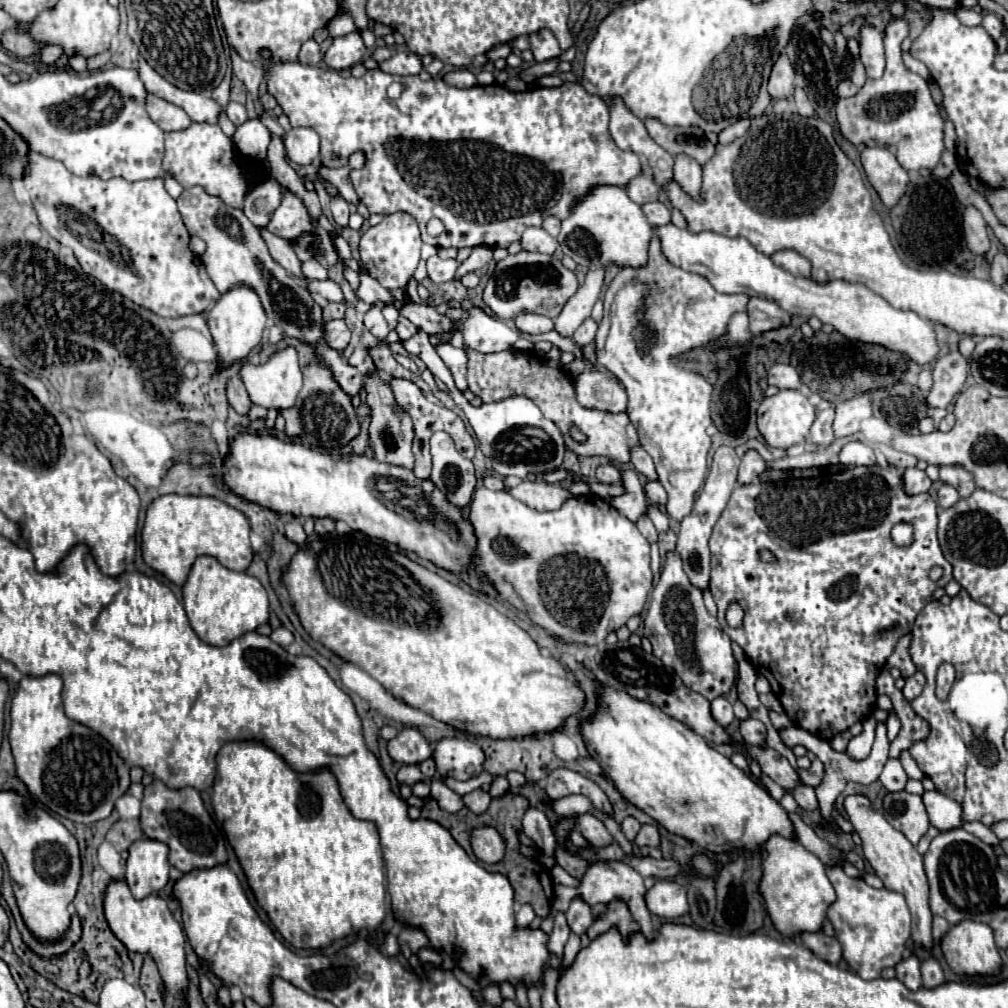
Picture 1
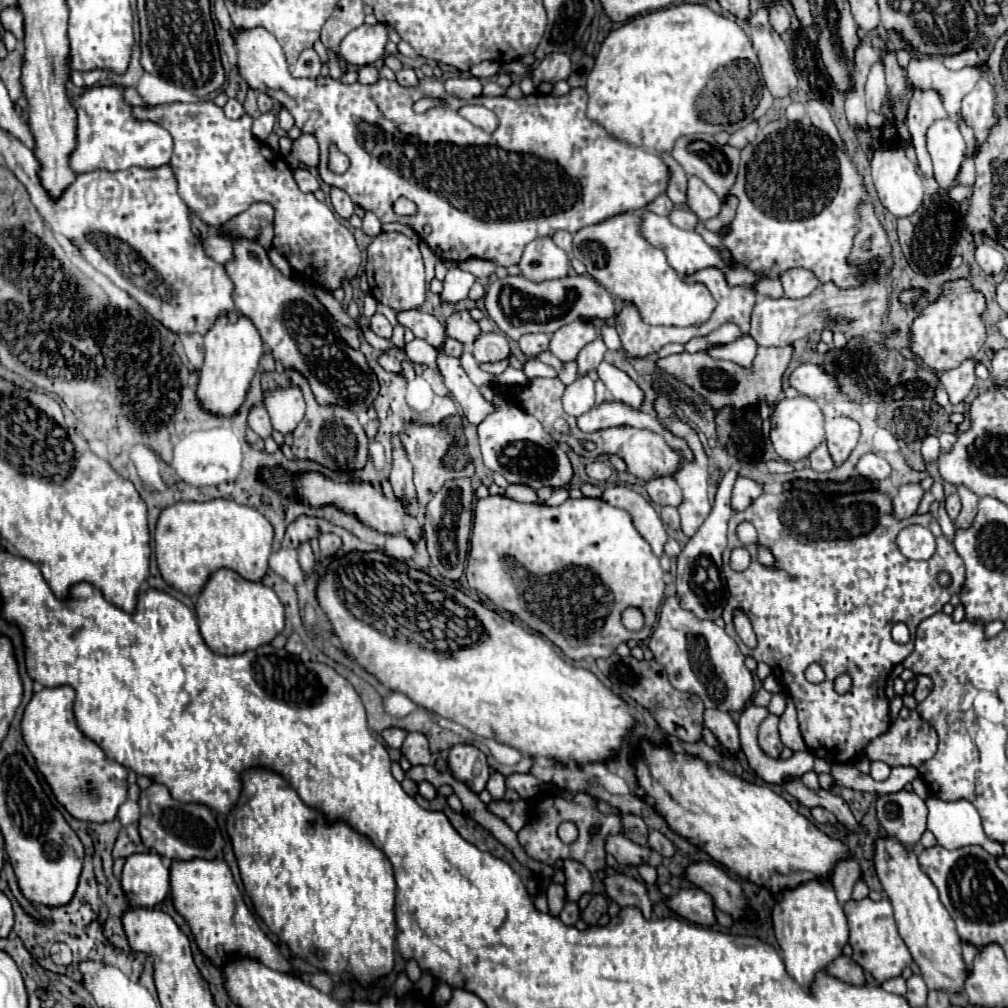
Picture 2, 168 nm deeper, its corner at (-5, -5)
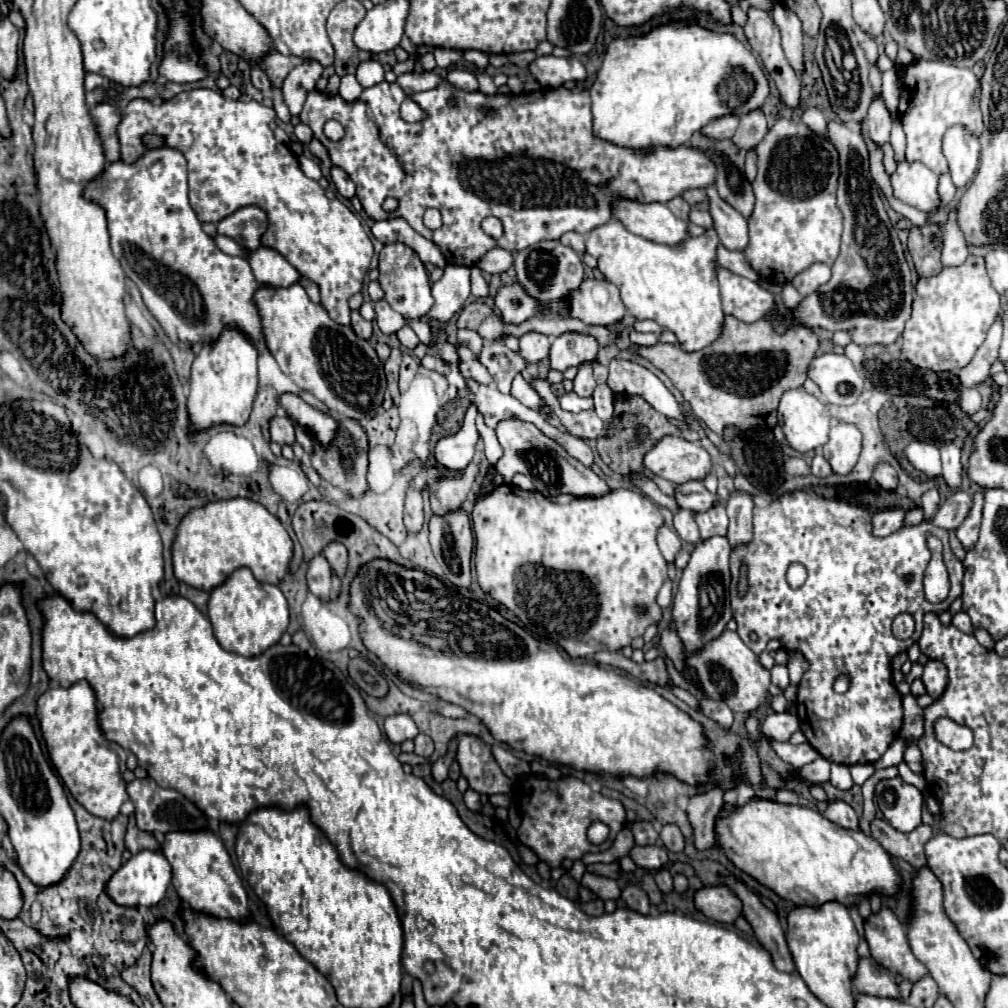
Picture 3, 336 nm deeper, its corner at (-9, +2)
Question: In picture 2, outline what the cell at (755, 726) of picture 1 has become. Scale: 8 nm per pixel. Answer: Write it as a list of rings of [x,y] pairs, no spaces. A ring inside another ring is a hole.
[[[770,714],[762,724],[760,724],[760,732],[758,732],[758,742],[760,748],[770,756],[770,758],[778,758],[782,752],[782,742],[778,736],[778,716]]]

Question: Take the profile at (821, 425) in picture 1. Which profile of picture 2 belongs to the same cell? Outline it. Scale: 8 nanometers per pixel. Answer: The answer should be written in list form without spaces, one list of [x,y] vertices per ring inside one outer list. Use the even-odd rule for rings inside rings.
[[[824,444],[824,446],[818,446],[818,448],[808,456],[808,460],[810,460],[810,468],[816,470],[816,472],[828,472],[828,470],[834,468],[834,462],[832,462],[832,458],[830,458],[830,454],[828,454],[826,444]]]

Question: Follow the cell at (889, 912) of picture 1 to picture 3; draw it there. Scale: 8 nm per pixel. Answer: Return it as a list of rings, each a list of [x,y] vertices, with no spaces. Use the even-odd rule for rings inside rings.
[[[886,905],[864,921],[864,939],[870,947],[870,957],[890,973],[900,973],[912,983],[928,973],[908,945],[906,927]]]

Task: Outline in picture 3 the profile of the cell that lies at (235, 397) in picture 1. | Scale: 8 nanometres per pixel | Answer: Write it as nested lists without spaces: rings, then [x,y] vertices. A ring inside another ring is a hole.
[[[276,415],[270,419],[270,437],[272,441],[284,445],[292,445],[296,439],[294,439],[294,429],[292,429],[292,423],[286,415]]]

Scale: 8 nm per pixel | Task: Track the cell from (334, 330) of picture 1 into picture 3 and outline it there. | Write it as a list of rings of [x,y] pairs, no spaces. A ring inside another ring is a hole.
[[[352,311],[352,329],[360,339],[370,339],[370,335],[372,335],[372,323],[362,319],[362,315],[358,311]]]

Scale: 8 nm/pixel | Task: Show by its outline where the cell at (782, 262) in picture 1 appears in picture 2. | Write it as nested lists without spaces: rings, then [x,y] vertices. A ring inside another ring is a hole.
[[[806,268],[786,270],[780,276],[780,280],[782,280],[784,292],[786,292],[788,298],[804,298],[804,296],[812,294],[820,286],[820,280]]]

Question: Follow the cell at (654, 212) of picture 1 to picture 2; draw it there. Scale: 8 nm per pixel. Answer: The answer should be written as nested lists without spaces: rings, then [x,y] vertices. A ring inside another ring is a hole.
[[[676,208],[676,210],[670,212],[668,218],[670,218],[672,224],[676,224],[678,228],[684,228],[684,230],[694,230],[696,224],[698,224],[698,218],[696,218],[696,214],[692,214],[692,210]]]

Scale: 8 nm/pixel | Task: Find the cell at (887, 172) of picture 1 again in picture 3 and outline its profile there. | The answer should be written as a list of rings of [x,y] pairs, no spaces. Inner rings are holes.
[[[900,161],[890,175],[894,197],[920,211],[932,211],[938,205],[938,175],[920,161]]]

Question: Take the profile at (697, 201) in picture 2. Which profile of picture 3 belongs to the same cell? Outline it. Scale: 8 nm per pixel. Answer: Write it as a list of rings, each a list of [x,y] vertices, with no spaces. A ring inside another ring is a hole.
[[[708,185],[704,191],[708,197],[708,205],[710,205],[708,211],[712,215],[714,229],[720,237],[720,243],[726,249],[742,251],[748,245],[748,223],[746,223],[746,219],[718,195],[714,185]]]

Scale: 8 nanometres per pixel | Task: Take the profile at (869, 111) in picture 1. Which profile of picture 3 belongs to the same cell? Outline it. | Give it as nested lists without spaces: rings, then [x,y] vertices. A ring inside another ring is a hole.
[[[964,125],[950,127],[942,137],[942,153],[956,187],[966,187],[978,169],[980,143]]]

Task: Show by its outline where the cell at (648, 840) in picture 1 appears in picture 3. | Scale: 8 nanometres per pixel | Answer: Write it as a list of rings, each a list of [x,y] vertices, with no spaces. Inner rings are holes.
[[[664,825],[660,831],[660,841],[668,851],[674,851],[674,853],[680,853],[684,849],[684,835],[676,825]]]

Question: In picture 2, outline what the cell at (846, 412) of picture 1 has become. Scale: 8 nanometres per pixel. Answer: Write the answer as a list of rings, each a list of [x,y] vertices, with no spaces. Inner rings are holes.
[[[834,418],[826,422],[826,444],[834,460],[834,466],[842,466],[850,452],[856,448],[860,426],[852,418]]]

